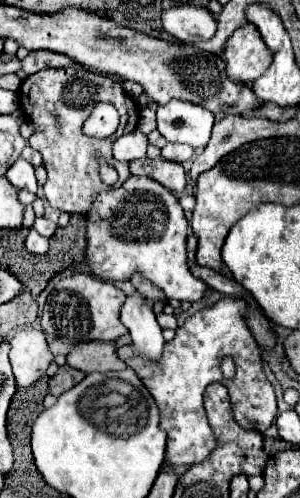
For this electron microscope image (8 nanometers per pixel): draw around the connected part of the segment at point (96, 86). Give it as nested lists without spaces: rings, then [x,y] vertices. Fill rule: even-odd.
[[[75,66],[59,68],[59,70],[47,68],[47,70],[31,74],[21,84],[19,98],[21,98],[21,106],[25,114],[35,124],[35,134],[29,138],[29,146],[39,150],[43,156],[43,166],[47,168],[47,174],[49,174],[47,184],[43,188],[53,208],[59,208],[69,214],[85,214],[91,208],[95,196],[99,196],[99,192],[103,190],[109,190],[109,186],[105,186],[99,178],[99,160],[111,162],[111,166],[119,172],[119,182],[111,188],[119,188],[131,176],[127,164],[117,162],[111,156],[111,144],[115,142],[115,138],[127,132],[133,132],[139,122],[139,108],[133,102],[133,98],[125,94],[119,82],[115,82],[113,78],[105,74],[97,74],[97,72],[75,68]],[[97,102],[111,102],[121,114],[121,124],[117,132],[105,140],[89,138],[81,132],[83,122],[87,120],[87,116],[91,114],[91,108]],[[53,110],[57,110],[61,116],[59,124],[53,120],[53,114],[51,114]]]

